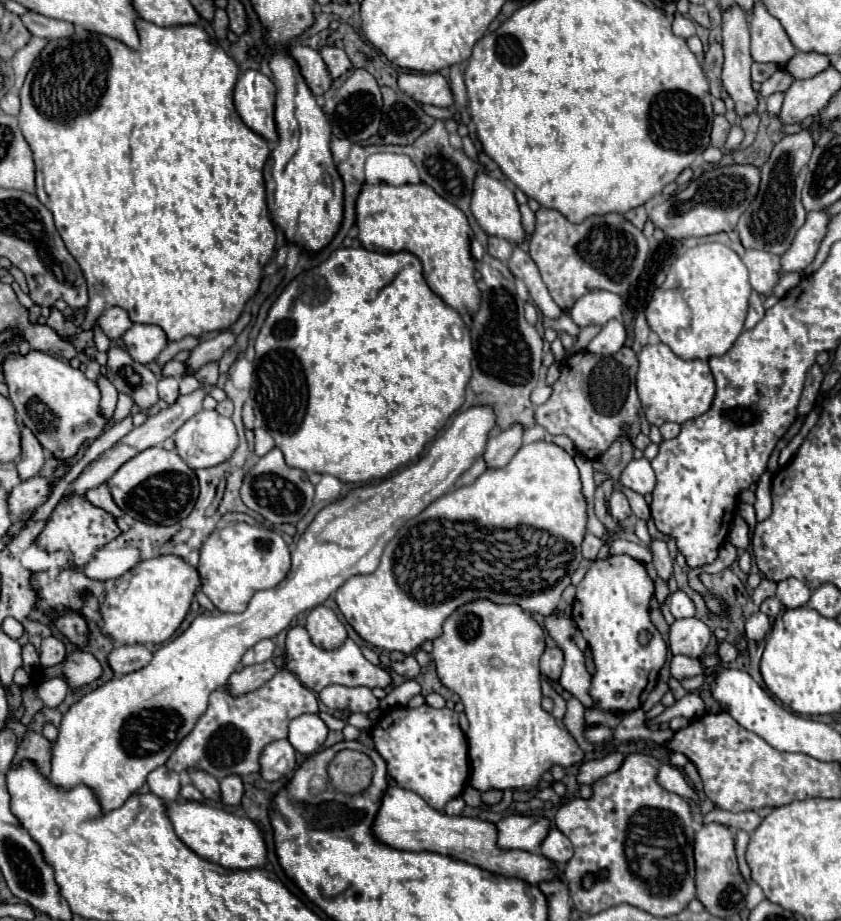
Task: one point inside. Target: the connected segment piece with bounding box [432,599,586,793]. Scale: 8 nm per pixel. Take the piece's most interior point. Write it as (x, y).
(488, 654)

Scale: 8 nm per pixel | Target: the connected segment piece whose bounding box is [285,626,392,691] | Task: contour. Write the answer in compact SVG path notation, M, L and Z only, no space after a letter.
M295 626L289 629L285 641L287 669L293 672L297 678L304 683L308 689L322 691L328 685L344 685L344 687L390 687L392 679L390 673L380 669L378 665L372 665L360 651L360 647L352 641L346 639L344 645L338 649L326 651L318 645L314 645L308 637L308 632L304 626Z

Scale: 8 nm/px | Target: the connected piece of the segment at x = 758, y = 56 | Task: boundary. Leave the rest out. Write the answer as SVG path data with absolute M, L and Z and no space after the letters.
M756 1L750 13L750 37L752 37L752 59L758 63L786 65L796 49L788 39L784 27L776 17L768 13L762 1Z

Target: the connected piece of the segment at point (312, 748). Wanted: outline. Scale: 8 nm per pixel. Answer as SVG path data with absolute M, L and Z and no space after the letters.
M300 715L288 725L288 741L302 755L312 755L320 751L326 737L328 727L318 715Z

